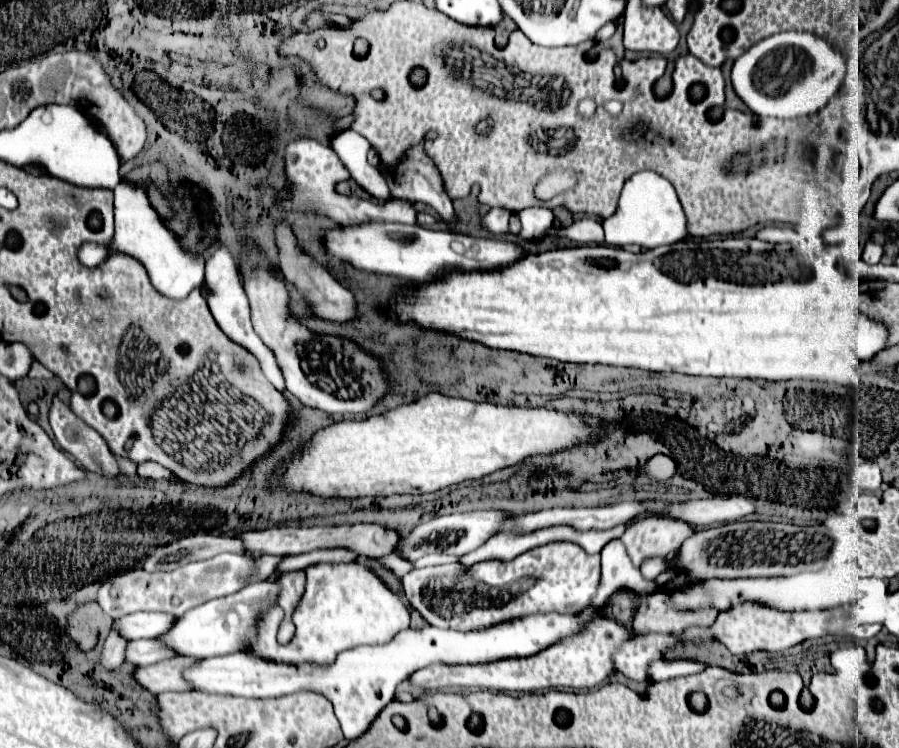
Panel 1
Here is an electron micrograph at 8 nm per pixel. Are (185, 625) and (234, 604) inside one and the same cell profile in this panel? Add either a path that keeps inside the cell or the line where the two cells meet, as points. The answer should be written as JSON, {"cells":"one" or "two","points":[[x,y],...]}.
{"cells":"one","points":[[210,609]]}

